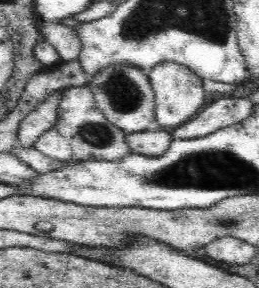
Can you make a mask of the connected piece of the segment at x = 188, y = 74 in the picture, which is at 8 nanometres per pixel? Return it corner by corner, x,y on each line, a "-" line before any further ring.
159,62
152,70
147,72
152,89
154,90
155,114
158,128
171,131
177,126
185,124
197,114
197,110
205,102
205,92
202,78
195,75
187,67
177,62

